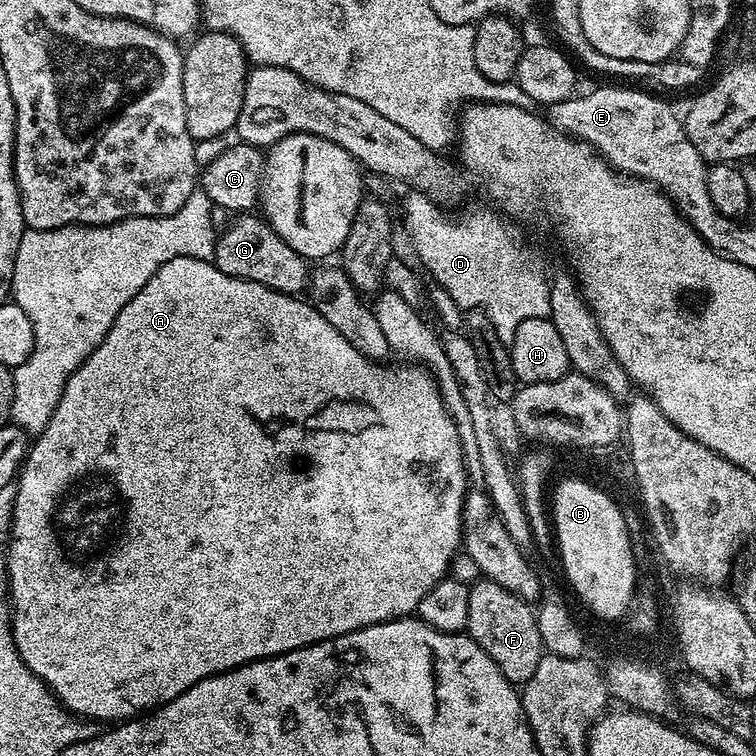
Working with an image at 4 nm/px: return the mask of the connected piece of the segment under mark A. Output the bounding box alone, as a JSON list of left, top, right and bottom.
[6,256,470,722]

